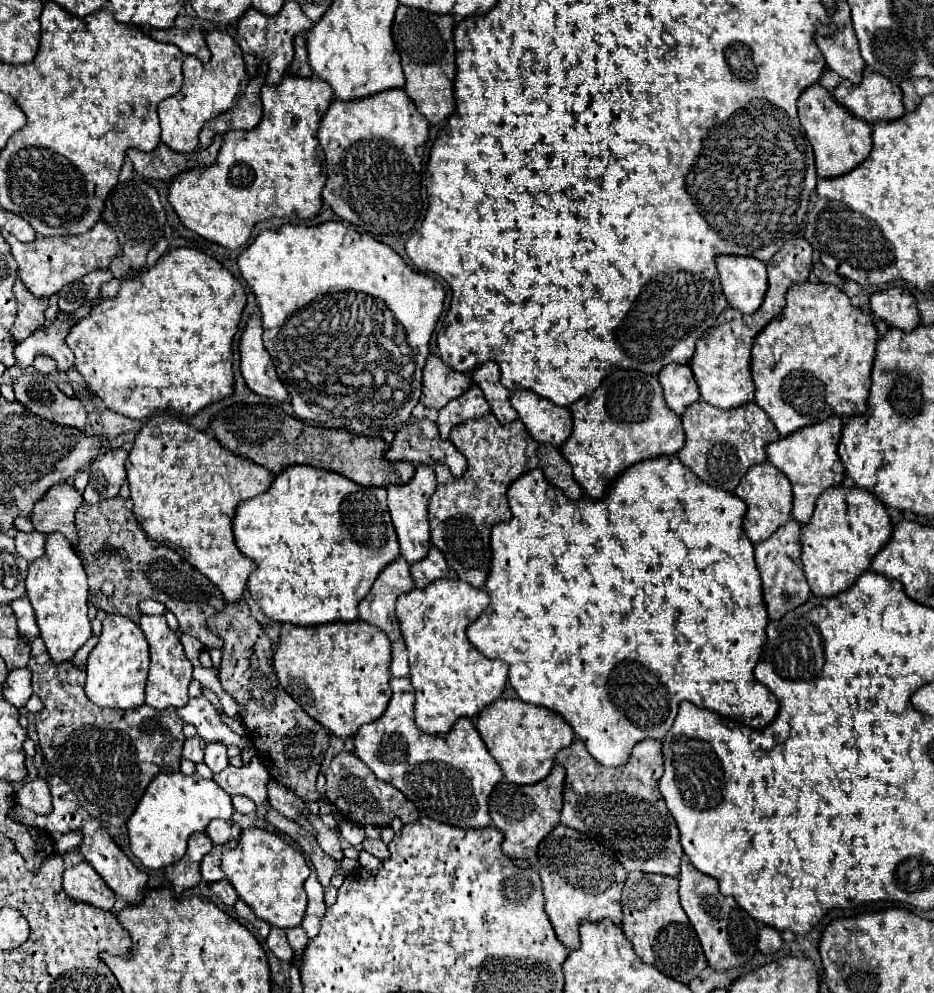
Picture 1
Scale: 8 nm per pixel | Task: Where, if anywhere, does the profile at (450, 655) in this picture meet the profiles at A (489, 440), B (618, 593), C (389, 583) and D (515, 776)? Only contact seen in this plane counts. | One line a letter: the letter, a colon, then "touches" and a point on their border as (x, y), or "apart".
A: touches (469, 584)
B: touches (478, 649)
C: touches (400, 629)
D: touches (486, 706)

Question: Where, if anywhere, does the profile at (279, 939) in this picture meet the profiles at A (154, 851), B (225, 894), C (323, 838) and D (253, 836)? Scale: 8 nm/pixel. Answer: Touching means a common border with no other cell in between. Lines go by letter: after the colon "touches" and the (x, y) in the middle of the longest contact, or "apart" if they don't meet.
A: apart
B: apart
C: apart
D: touches (278, 927)

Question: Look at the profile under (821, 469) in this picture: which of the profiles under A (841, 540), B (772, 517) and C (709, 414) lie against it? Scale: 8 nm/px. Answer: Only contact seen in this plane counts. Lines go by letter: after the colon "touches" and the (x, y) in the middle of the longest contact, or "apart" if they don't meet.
A: touches (816, 500)
B: touches (788, 481)
C: touches (766, 446)

